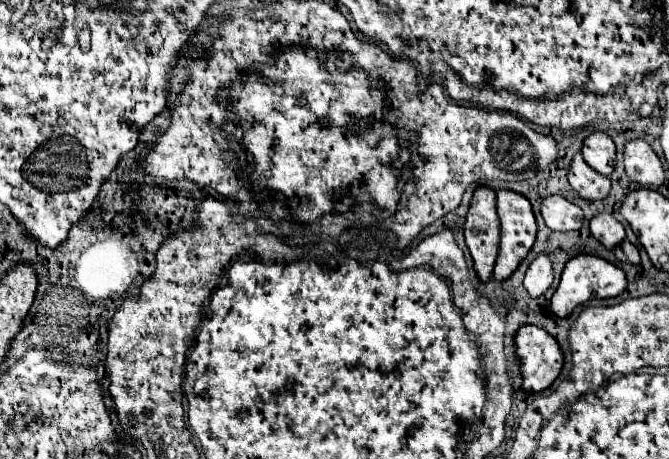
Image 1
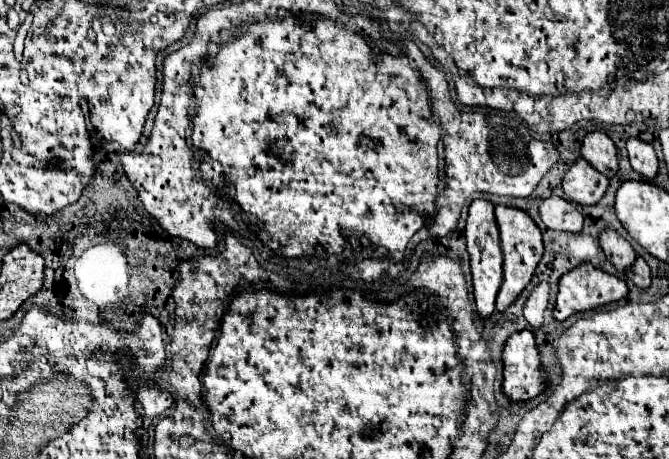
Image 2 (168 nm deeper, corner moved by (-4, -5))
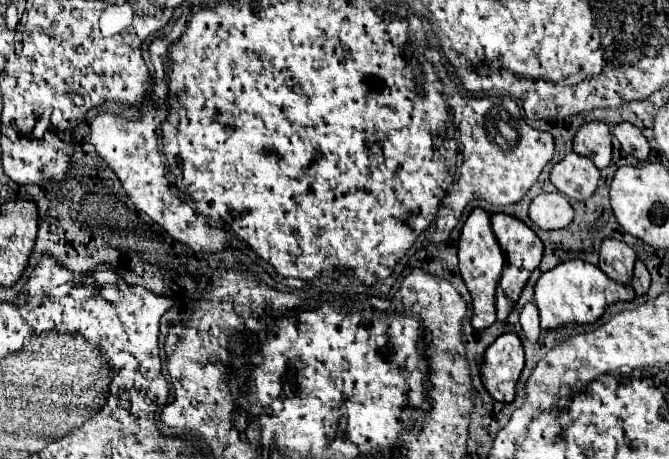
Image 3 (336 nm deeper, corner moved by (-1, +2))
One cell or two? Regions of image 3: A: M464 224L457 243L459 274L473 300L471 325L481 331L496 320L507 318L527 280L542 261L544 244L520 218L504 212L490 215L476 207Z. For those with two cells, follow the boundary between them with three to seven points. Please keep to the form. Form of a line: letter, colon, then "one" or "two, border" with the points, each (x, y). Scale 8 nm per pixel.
A: two, border (490, 215), (490, 228), (498, 241), (504, 260), (494, 293), (497, 319)

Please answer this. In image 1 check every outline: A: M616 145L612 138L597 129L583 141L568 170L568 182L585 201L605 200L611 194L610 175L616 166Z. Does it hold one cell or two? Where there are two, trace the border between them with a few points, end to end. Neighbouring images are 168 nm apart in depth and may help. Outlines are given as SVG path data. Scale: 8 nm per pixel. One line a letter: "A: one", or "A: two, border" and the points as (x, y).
A: two, border (581, 151), (583, 159), (592, 168), (609, 177)

